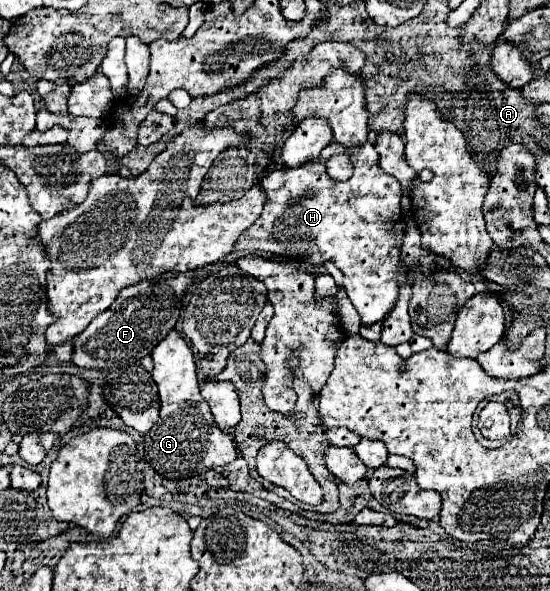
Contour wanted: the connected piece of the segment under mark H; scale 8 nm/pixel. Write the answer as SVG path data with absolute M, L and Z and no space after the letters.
M369 141L359 147L359 175L355 173L347 181L333 181L325 171L325 163L337 153L345 153L345 147L329 143L317 161L269 173L261 181L265 207L259 219L239 237L235 249L301 259L311 267L333 261L345 275L347 297L361 315L361 323L371 325L383 319L397 303L395 269L407 229L401 213L401 185L377 167L377 151Z

